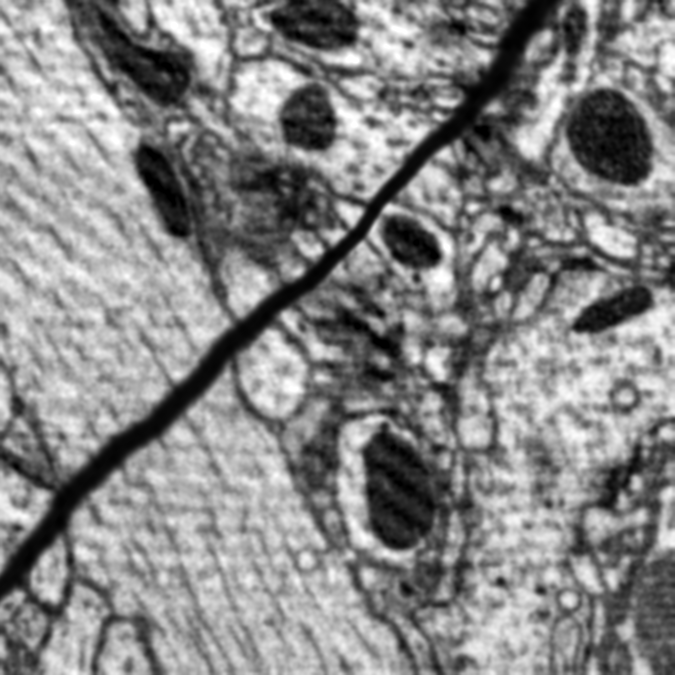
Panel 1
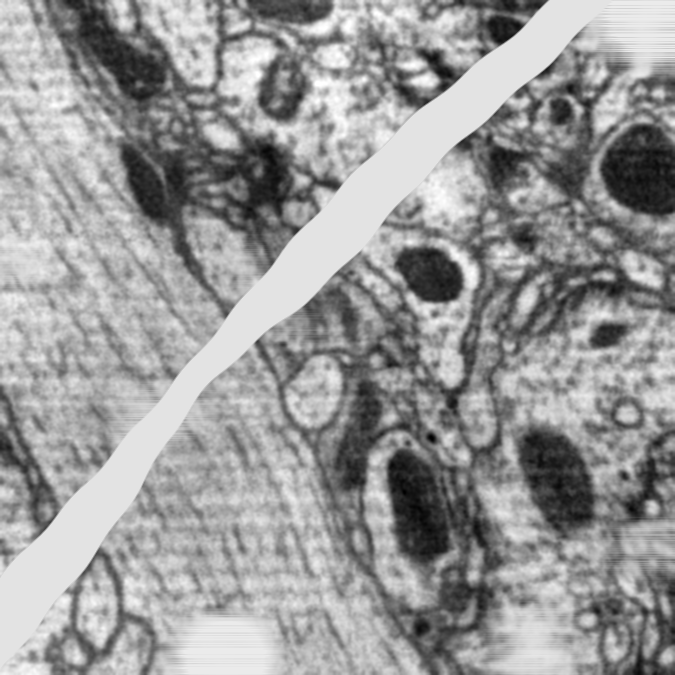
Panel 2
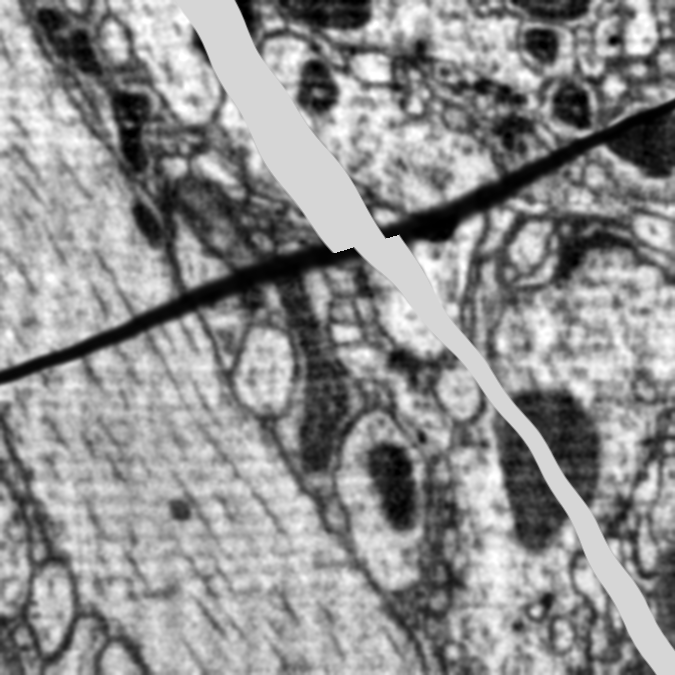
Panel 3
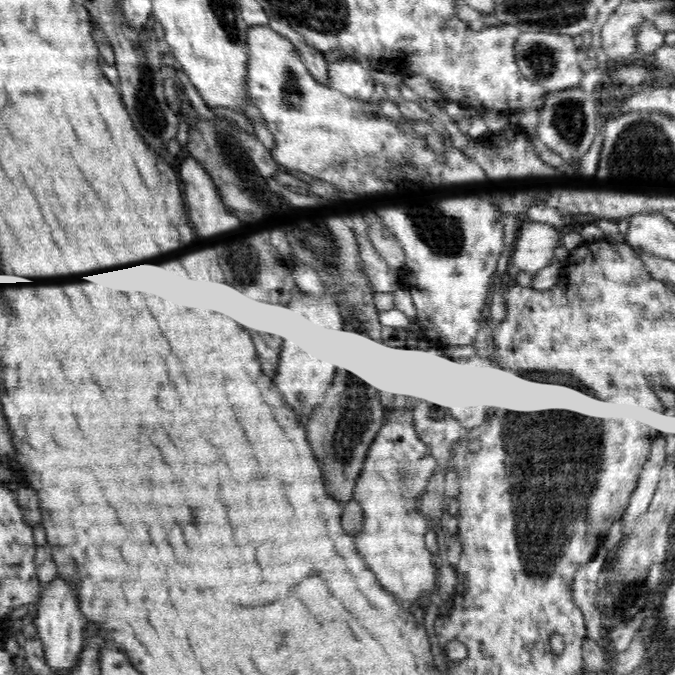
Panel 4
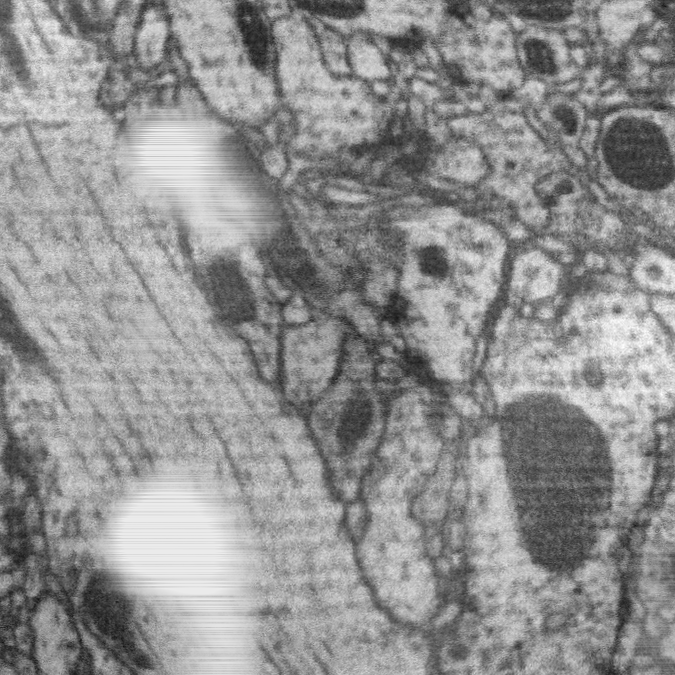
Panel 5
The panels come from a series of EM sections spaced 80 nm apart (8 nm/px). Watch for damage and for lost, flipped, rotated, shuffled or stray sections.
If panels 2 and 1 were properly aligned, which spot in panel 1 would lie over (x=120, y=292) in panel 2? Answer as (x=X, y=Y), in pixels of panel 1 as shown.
(x=152, y=321)

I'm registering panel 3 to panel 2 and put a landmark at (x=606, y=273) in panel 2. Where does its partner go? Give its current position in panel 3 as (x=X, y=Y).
(x=608, y=227)

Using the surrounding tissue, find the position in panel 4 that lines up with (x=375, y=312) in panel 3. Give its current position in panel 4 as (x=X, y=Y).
(x=417, y=305)

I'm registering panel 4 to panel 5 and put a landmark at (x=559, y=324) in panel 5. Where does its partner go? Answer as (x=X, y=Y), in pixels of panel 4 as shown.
(x=561, y=291)

